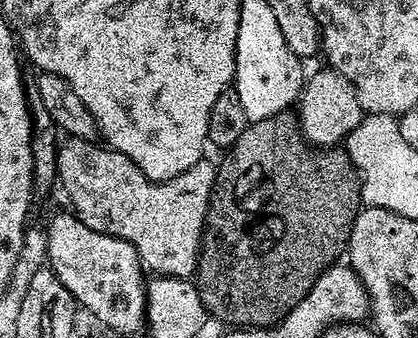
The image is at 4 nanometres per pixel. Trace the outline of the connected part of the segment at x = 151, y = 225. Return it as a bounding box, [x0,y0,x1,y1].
[58,138,216,279]

